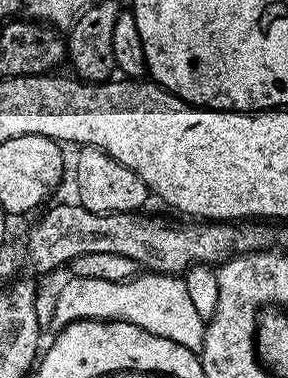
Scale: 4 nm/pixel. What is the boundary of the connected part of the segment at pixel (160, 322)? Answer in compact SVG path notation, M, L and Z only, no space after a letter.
M147 272L125 282L71 276L55 296L51 324L55 330L62 330L78 320L124 320L133 326L141 326L141 330L149 330L149 334L169 338L190 352L198 354L203 351L205 321L193 307L189 290L185 290L185 282L175 274Z

